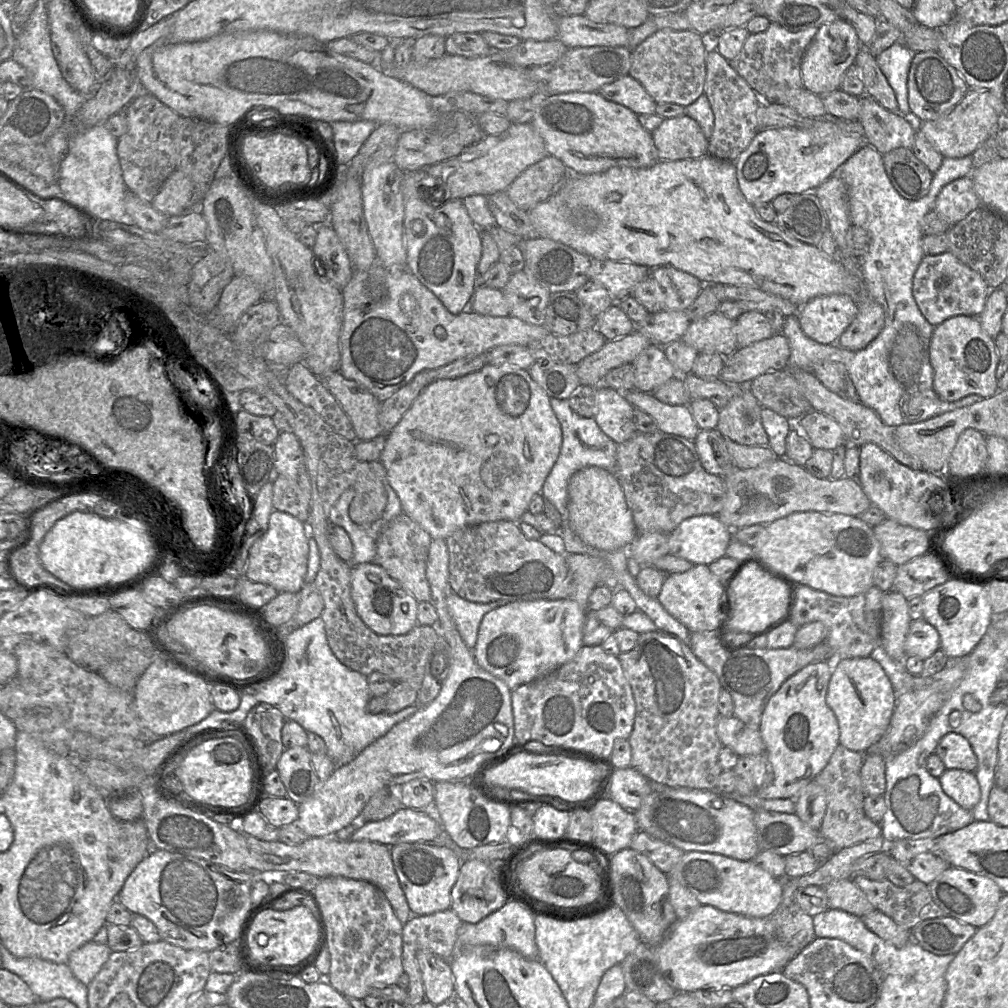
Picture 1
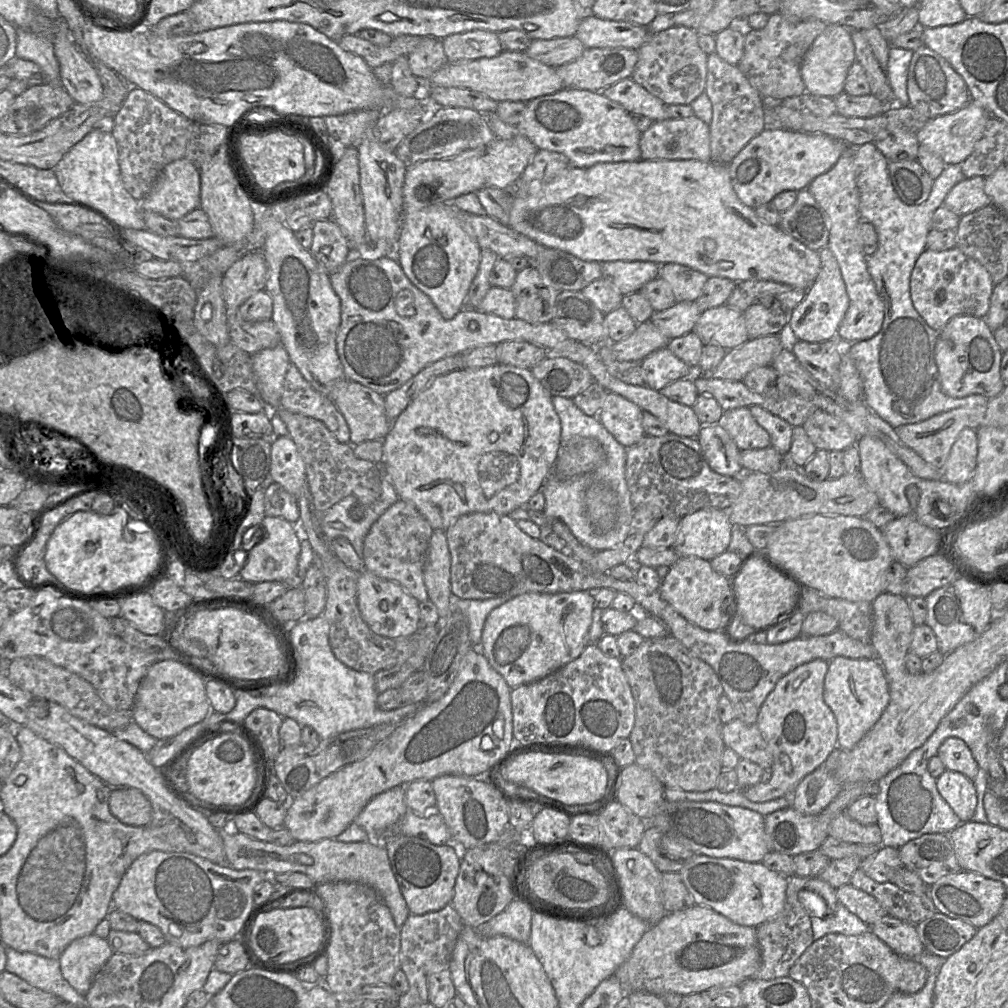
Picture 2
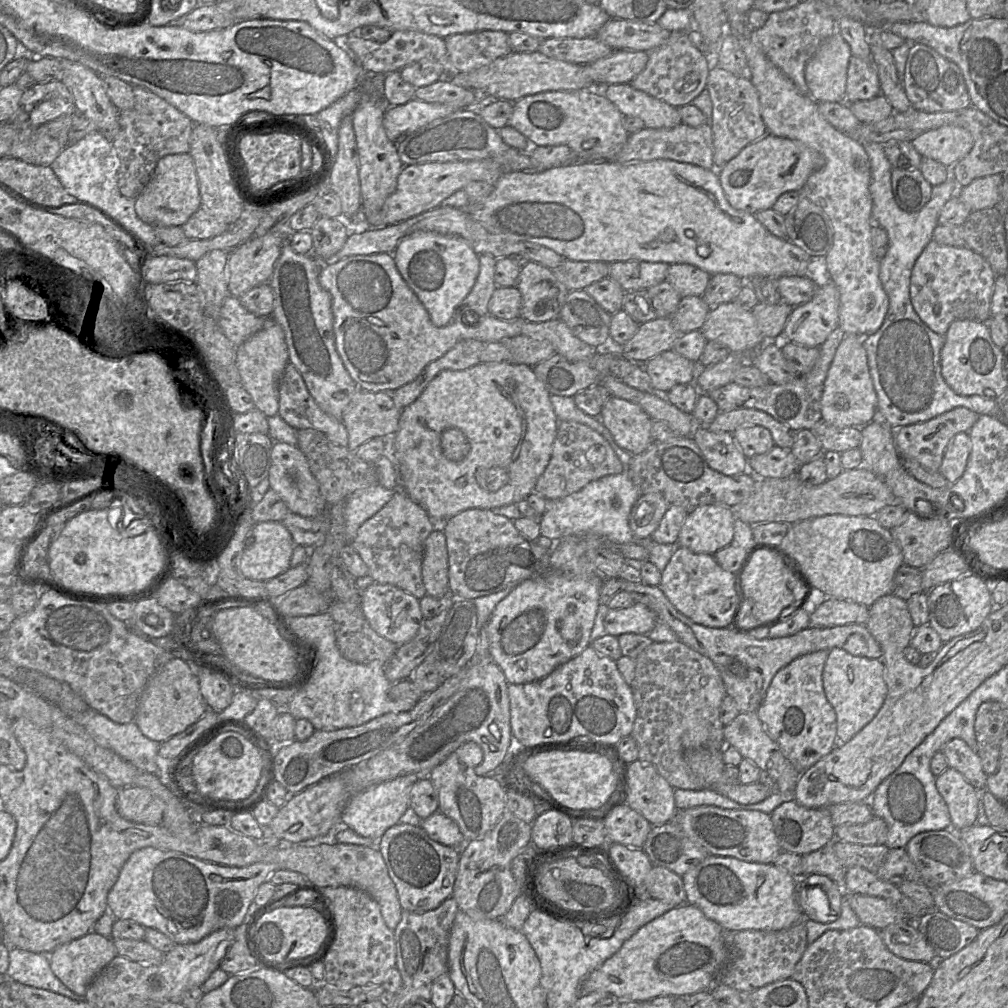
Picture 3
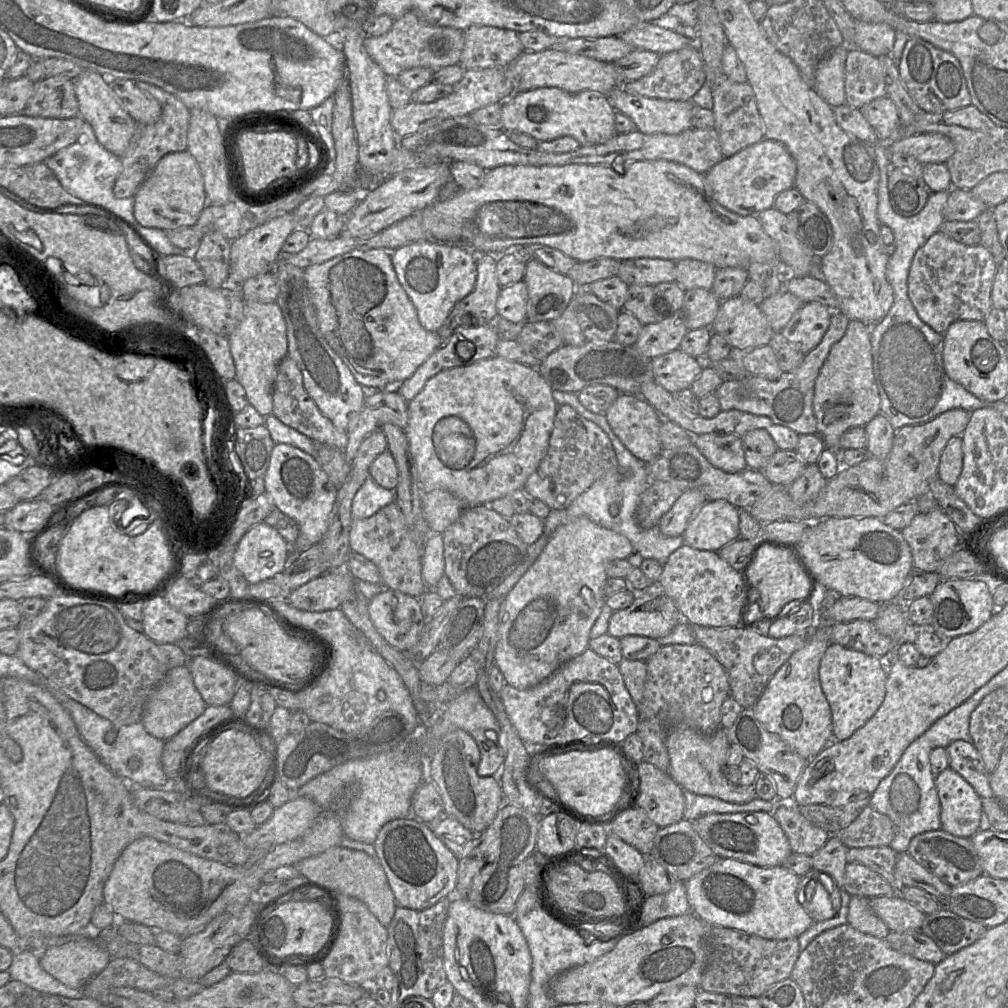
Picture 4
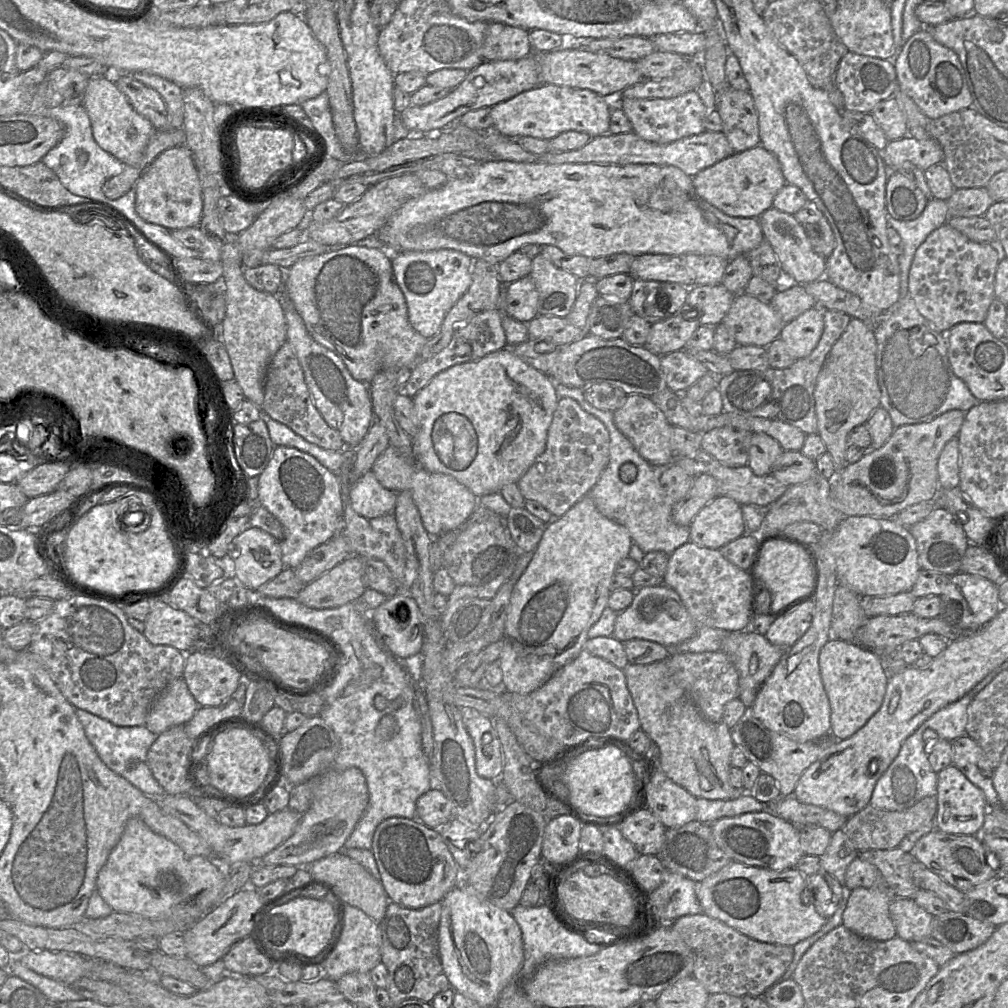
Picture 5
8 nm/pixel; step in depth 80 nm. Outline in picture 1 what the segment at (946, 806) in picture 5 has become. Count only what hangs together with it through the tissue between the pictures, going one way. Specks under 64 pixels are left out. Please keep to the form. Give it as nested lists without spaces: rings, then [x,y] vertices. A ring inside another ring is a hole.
[[[946,769],[938,778],[943,791],[964,809],[972,810],[980,799],[980,787],[974,772]]]

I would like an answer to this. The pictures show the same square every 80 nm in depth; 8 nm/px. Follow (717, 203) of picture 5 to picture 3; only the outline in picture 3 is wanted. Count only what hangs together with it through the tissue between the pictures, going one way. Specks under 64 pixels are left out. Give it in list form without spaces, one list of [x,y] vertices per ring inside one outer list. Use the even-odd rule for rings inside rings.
[[[769,132],[745,146],[734,158],[718,168],[718,175],[730,205],[740,211],[756,214],[773,207],[784,192],[800,191],[808,177],[825,164],[820,152],[802,142],[775,136]]]

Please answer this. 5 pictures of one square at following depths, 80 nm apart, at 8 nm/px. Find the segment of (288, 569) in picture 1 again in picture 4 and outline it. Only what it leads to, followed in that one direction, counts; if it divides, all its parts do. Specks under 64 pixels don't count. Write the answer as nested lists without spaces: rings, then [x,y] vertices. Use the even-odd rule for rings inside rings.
[[[260,522],[252,526],[236,546],[234,565],[249,584],[255,584],[272,578],[286,567],[290,544],[271,526]]]

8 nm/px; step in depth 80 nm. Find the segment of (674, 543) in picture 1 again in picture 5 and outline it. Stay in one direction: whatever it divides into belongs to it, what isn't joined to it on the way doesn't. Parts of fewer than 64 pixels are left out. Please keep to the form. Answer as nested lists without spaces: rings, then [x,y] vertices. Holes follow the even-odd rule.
[[[717,496],[706,504],[689,528],[689,540],[710,549],[721,549],[746,534],[741,505],[727,496]]]

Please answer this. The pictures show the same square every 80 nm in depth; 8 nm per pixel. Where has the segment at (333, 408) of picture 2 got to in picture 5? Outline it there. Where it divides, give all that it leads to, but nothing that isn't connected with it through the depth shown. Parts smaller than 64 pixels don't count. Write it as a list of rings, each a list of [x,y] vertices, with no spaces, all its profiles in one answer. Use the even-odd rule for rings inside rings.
[[[288,341],[280,347],[268,366],[261,410],[263,416],[288,426],[297,435],[320,448],[342,450],[345,447],[339,432],[327,424],[316,408],[295,350]]]

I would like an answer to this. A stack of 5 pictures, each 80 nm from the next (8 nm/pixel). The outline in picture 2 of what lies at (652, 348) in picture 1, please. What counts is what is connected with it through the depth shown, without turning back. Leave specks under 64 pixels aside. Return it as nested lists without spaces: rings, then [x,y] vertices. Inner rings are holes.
[[[666,346],[641,360],[645,372],[645,385],[660,391],[668,384],[693,377],[694,370],[676,357]]]

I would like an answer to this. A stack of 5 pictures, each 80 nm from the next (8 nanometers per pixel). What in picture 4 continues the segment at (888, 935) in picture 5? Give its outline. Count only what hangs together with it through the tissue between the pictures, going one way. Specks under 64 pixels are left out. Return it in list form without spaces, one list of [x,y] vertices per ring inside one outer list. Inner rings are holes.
[[[852,896],[849,903],[847,924],[854,929],[885,939],[890,930],[887,925],[873,912],[869,904],[870,898]]]

